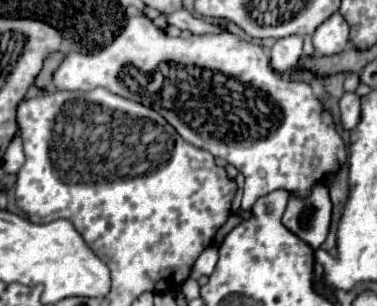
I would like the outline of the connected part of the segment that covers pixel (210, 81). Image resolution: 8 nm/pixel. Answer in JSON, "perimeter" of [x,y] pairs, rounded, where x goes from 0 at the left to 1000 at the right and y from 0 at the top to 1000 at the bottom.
{"perimeter":[[[358,52],[337,72],[332,98],[300,131],[300,144],[268,170],[183,170],[141,248],[141,281],[146,294],[215,301],[268,281],[310,314],[406,353],[475,431],[485,458],[592,516],[650,569],[639,667],[650,693],[666,693],[671,667],[692,641],[740,614],[793,647],[820,641],[836,601],[889,575],[920,529],[920,484],[889,418],[889,392],[830,307],[825,281],[809,268],[740,255],[714,222],[714,183],[692,150],[650,137],[607,105],[576,118],[454,124],[390,52]]]}

